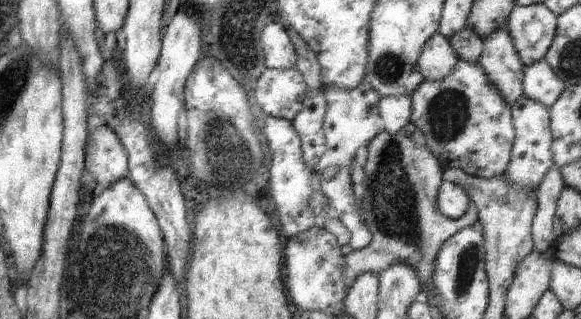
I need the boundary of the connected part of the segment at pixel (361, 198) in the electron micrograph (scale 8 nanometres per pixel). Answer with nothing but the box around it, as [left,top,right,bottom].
[344,123,479,296]

